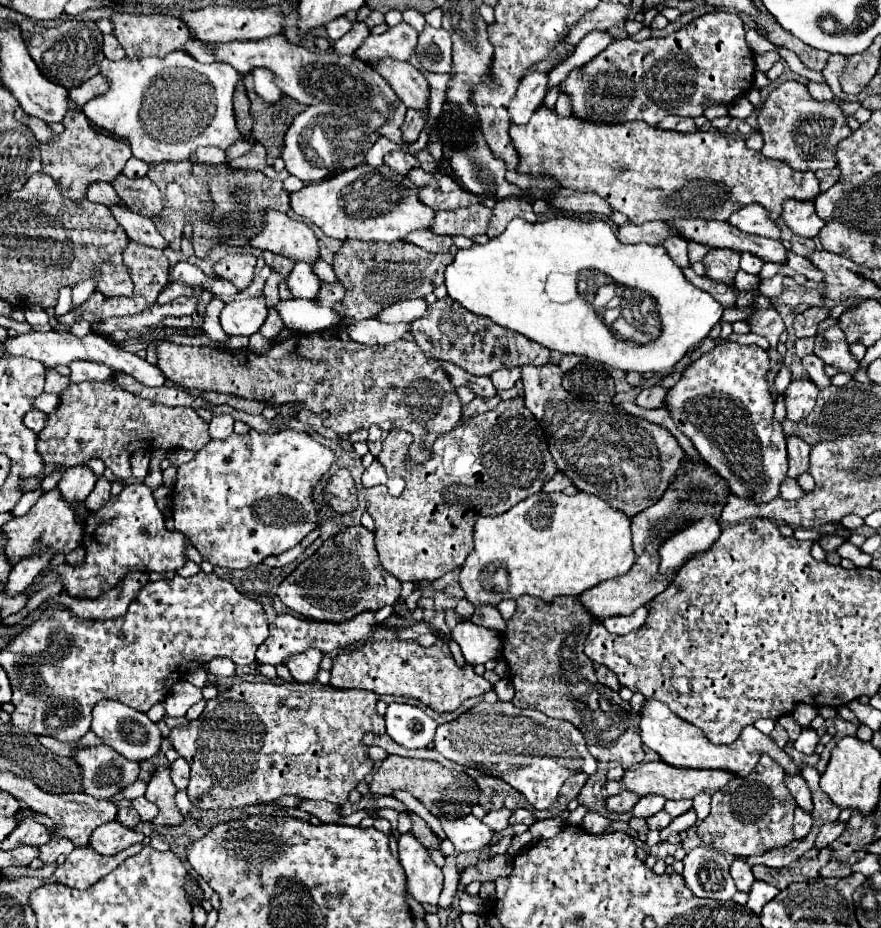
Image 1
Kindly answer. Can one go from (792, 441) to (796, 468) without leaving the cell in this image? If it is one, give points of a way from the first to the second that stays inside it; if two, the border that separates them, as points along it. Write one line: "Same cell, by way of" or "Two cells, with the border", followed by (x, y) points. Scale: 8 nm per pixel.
Same cell, by way of (796, 455)

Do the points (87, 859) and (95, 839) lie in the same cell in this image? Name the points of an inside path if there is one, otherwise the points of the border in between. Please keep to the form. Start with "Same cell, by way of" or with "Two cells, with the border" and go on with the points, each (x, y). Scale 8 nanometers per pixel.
Two cells, with the border (87, 846), (103, 856), (116, 856), (127, 848), (142, 843)

